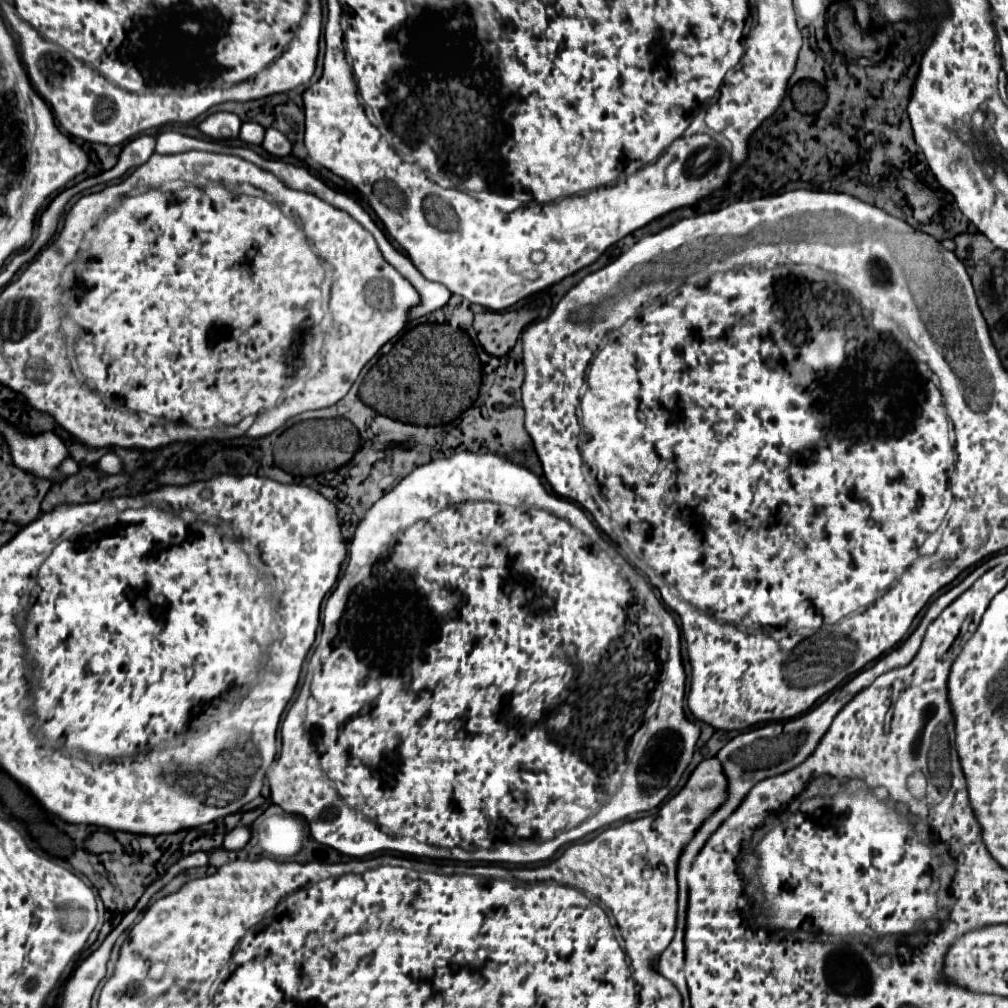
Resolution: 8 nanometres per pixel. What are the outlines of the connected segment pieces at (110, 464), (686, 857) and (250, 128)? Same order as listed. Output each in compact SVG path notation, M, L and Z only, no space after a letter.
M109 452L100 459L97 468L105 474L118 474L123 471L123 462L116 454Z
M1000 553L991 556L986 561L983 561L978 565L961 584L957 584L955 588L951 588L949 592L941 594L933 604L929 604L926 613L923 616L919 626L915 628L915 632L893 652L881 656L869 670L863 670L859 672L849 682L846 682L841 688L835 688L819 706L815 706L813 710L801 714L799 718L793 718L793 720L787 720L787 722L771 722L771 724L765 724L765 726L759 726L759 728L753 728L749 732L743 732L739 736L735 736L731 742L727 742L717 758L721 760L723 764L723 770L725 770L725 776L729 780L729 798L727 802L703 824L703 828L695 834L695 838L689 842L689 846L685 848L685 852L681 854L681 860L679 860L679 872L677 872L677 880L679 880L679 924L677 924L677 934L673 938L673 942L669 944L669 948L661 954L661 962L659 962L659 972L673 972L671 980L677 984L677 986L685 986L685 948L683 948L683 932L685 932L685 916L687 916L687 880L689 880L689 872L691 872L691 864L695 862L695 856L699 854L699 848L703 848L703 844L707 842L707 836L711 836L711 832L715 832L715 828L719 828L719 824L723 824L723 820L727 820L727 816L731 816L731 812L735 812L735 808L739 808L739 804L743 802L743 798L747 796L747 790L751 790L757 782L765 780L765 778L771 778L771 776L777 776L777 774L783 774L783 772L789 772L791 768L803 764L803 760L807 760L807 756L811 756L811 752L815 752L819 740L825 736L827 728L831 726L831 720L839 714L839 710L849 702L853 700L853 696L857 696L857 692L861 692L863 688L871 686L871 682L881 676L883 672L889 672L891 668L901 668L901 666L907 666L913 656L919 652L919 646L923 642L923 636L925 636L925 630L927 626L955 600L961 596L961 592L965 592L983 572L987 572L989 568L993 568L1000 564Z
M245 122L241 126L241 134L239 138L247 144L261 144L263 142L263 136L265 136L265 128L261 124L255 124L255 122Z

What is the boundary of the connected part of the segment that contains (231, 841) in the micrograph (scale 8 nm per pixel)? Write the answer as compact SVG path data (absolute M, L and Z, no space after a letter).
M235 826L227 836L223 846L227 850L241 850L251 840L251 826Z

